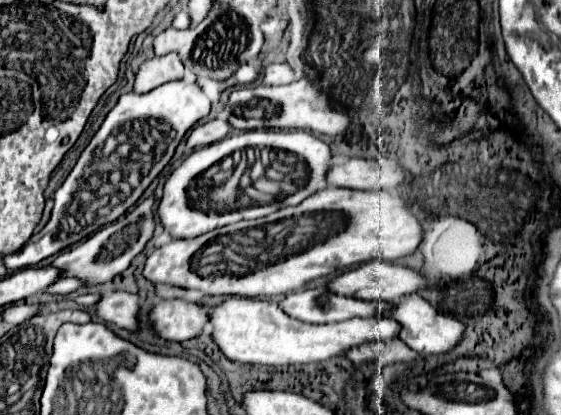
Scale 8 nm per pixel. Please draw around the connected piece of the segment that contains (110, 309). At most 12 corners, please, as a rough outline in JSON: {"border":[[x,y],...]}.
{"border":[[103,294],[97,318],[131,332],[137,328],[139,296]]}

